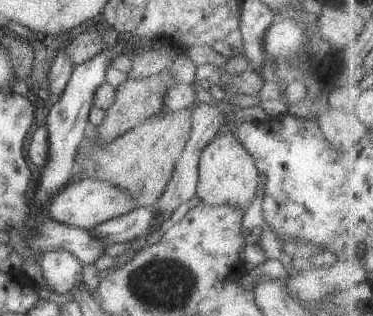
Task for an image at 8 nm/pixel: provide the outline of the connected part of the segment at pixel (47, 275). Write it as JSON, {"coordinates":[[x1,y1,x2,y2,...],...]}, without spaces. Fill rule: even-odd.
{"coordinates":[[67,251,46,252,40,255,37,264,41,267,46,285,53,289,54,298,66,298,70,290,81,283,83,265]]}

